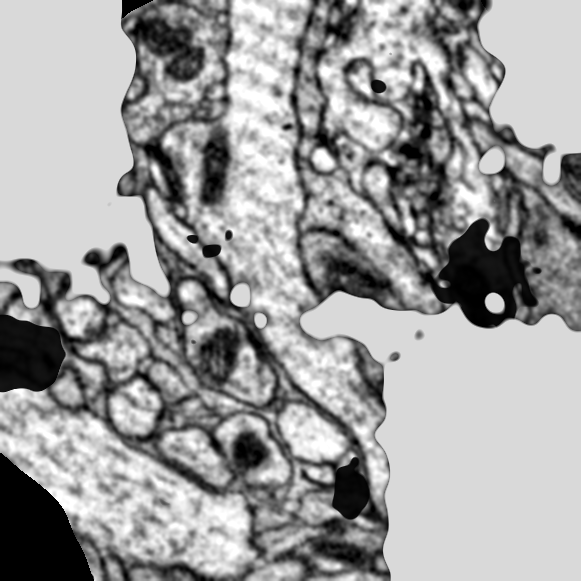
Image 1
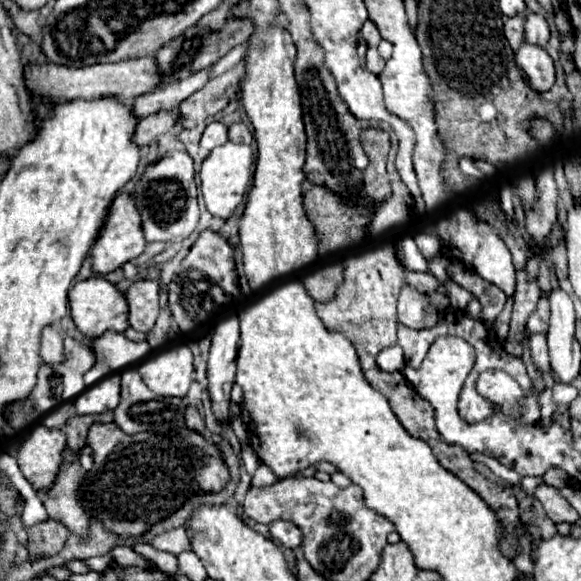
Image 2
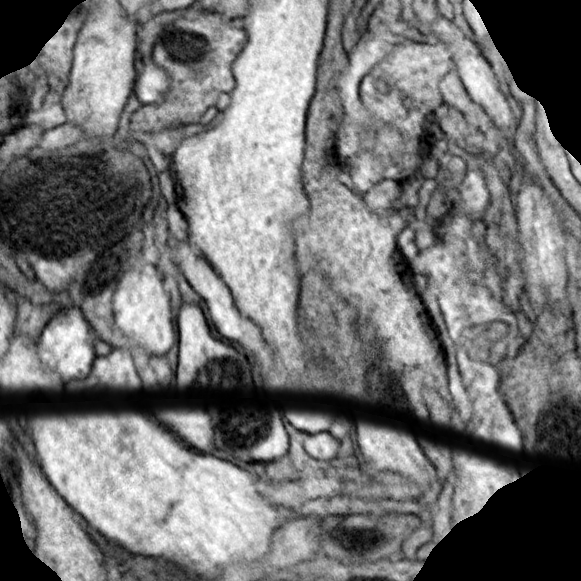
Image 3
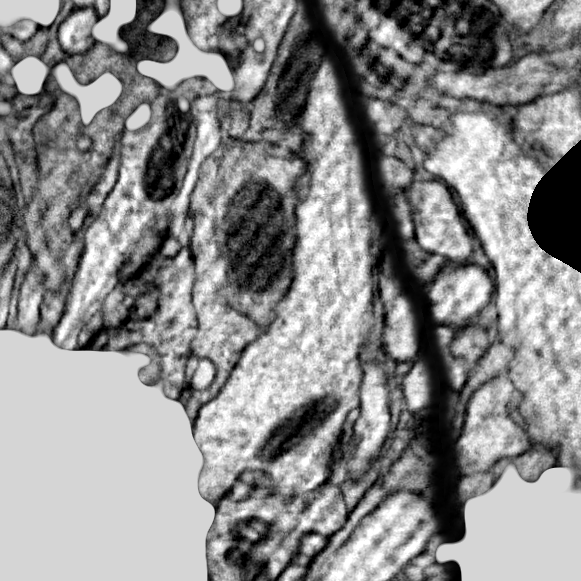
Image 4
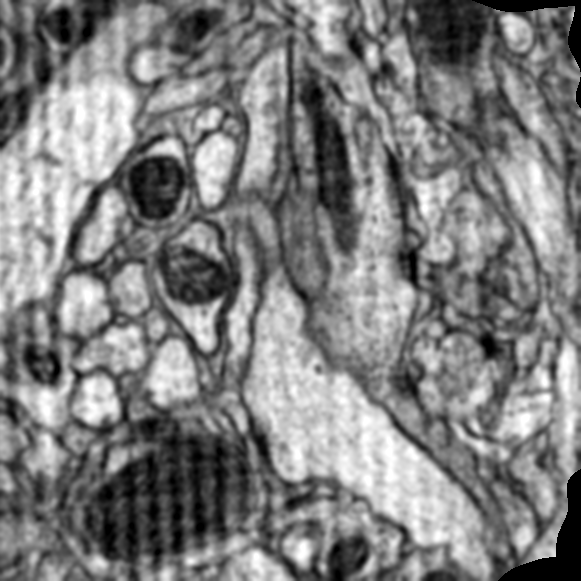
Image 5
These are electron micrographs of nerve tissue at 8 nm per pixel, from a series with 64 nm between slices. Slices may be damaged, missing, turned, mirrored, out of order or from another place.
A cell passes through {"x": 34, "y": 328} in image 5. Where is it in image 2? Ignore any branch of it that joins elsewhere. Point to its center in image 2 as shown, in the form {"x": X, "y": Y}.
{"x": 51, "y": 343}

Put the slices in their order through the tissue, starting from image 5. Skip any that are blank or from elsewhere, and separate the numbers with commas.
5, 3, 2, 1, 4

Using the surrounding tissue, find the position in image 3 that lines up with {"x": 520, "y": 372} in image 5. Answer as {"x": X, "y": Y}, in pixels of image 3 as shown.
{"x": 434, "y": 105}

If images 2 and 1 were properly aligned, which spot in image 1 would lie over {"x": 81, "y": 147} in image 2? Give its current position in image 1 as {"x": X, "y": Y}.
{"x": 214, "y": 546}

